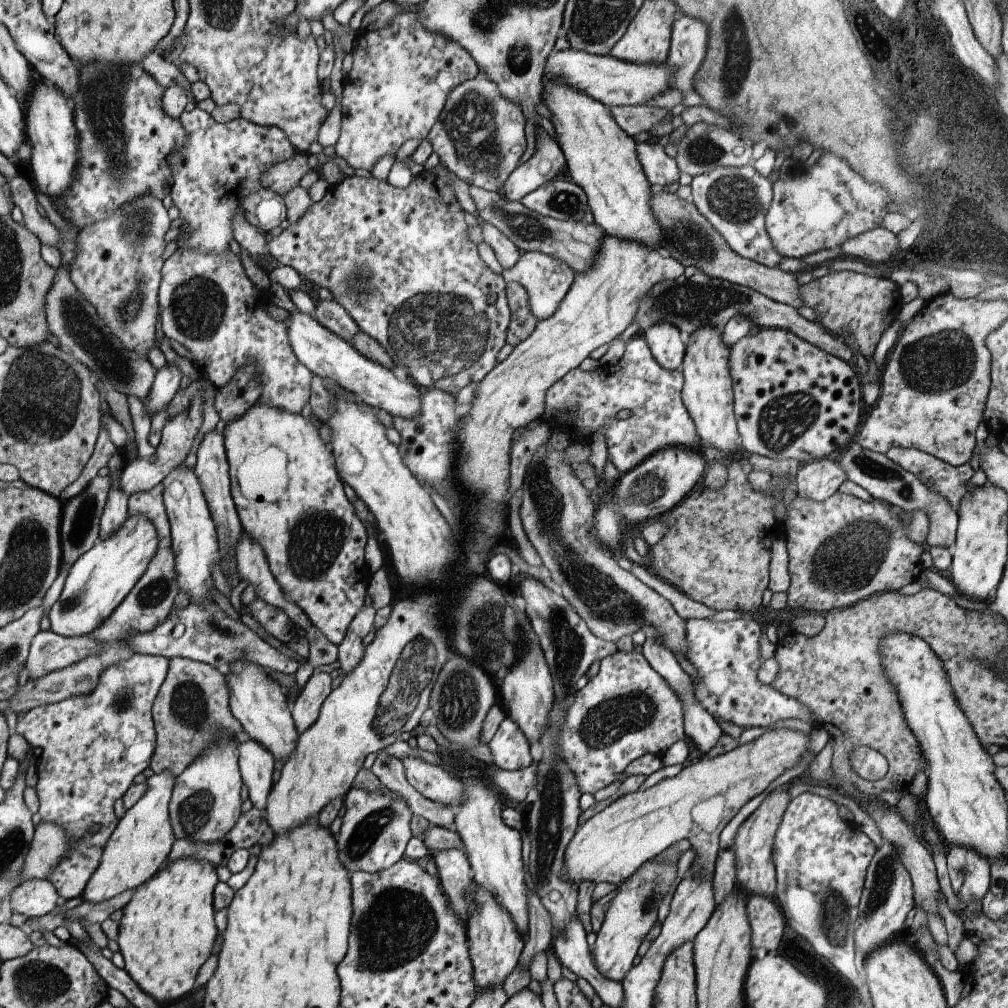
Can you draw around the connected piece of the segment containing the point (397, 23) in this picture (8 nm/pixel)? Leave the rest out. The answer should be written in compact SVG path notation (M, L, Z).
M412 11L396 14L384 28L358 35L366 39L369 57L367 64L354 64L354 70L349 72L344 82L341 98L341 133L334 147L337 156L344 158L352 168L365 168L370 171L376 161L385 154L395 156L407 140L426 139L441 115L451 90L480 75L479 66L465 48L443 34L427 31L417 14Z

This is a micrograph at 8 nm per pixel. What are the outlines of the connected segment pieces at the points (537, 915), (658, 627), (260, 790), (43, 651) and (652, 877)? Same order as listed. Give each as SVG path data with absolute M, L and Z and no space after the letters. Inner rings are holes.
M527 888L526 908L528 911L528 943L523 947L518 961L529 969L532 956L538 952L545 952L552 940L552 925L548 911L542 906L540 897Z
M549 443L541 444L534 452L530 464L528 464L526 469L526 474L524 475L524 480L522 483L522 504L521 504L521 519L526 531L529 536L531 543L534 548L539 551L540 558L542 559L543 565L548 568L548 572L551 574L552 580L556 582L558 590L561 595L575 608L575 611L582 617L582 620L586 622L588 628L592 631L592 634L599 639L605 641L612 641L615 643L619 638L622 638L626 634L634 634L639 628L644 632L646 638L660 640L666 648L669 648L672 652L680 651L686 655L686 650L688 650L687 638L686 638L686 627L685 621L682 619L672 607L672 603L662 597L659 593L648 587L642 578L637 578L633 573L622 569L618 565L618 560L615 556L612 556L612 552L608 551L605 547L600 545L593 535L591 534L591 524L593 519L593 514L595 511L595 505L592 503L592 499L589 497L589 492L586 490L582 481L575 475L574 465L571 465L564 459L564 450L557 450L548 446Z
M248 737L240 742L238 748L241 749L241 776L245 777L249 799L254 807L264 809L267 803L266 797L270 794L274 784L272 780L274 764L276 764L274 755L257 740Z
M52 630L40 631L32 639L25 662L29 680L41 679L52 671L66 668L102 649L106 649L103 643L93 639L90 634L65 637Z
M647 860L632 876L629 876L616 890L610 906L605 910L605 918L596 933L596 968L607 978L622 982L626 973L633 967L638 949L644 937L658 921L658 906L670 892L677 875L677 864L668 861Z

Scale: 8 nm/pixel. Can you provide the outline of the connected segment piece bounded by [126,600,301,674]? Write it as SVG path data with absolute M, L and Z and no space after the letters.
M212 600L200 605L189 603L184 610L175 611L152 632L134 635L126 644L141 655L162 655L169 660L174 657L184 657L214 665L216 668L221 664L244 659L283 674L294 674L301 665L296 658L271 647L244 623L229 618Z

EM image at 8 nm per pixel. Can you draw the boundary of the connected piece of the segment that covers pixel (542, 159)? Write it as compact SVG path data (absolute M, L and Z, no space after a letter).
M540 128L536 136L534 154L510 174L502 188L503 196L509 201L521 201L539 185L562 177L566 171L566 163L557 141Z

